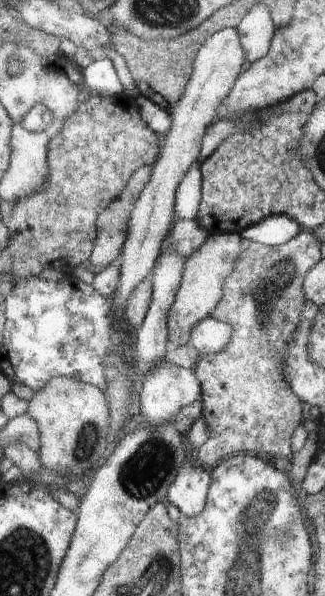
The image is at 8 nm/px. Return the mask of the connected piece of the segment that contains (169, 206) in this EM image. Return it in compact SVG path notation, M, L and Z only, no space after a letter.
M229 28L211 35L202 43L196 58L195 70L186 86L183 97L171 114L173 128L163 137L163 145L158 161L155 163L152 181L149 181L140 201L129 219L129 234L118 262L121 267L121 286L114 296L113 305L117 305L117 317L127 324L125 311L133 291L151 277L157 259L161 255L162 244L167 240L173 228L175 216L175 199L177 189L191 167L200 161L201 151L207 129L219 118L223 103L229 98L231 89L242 75L241 67L247 58L243 49L238 29Z

